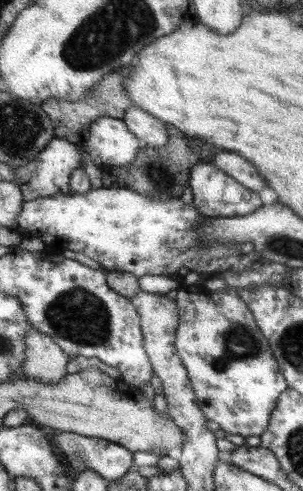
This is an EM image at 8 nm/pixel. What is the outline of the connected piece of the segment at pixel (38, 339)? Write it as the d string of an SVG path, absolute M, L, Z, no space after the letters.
M32 328L24 341L26 350L21 374L25 378L56 384L66 376L69 357L54 338Z

